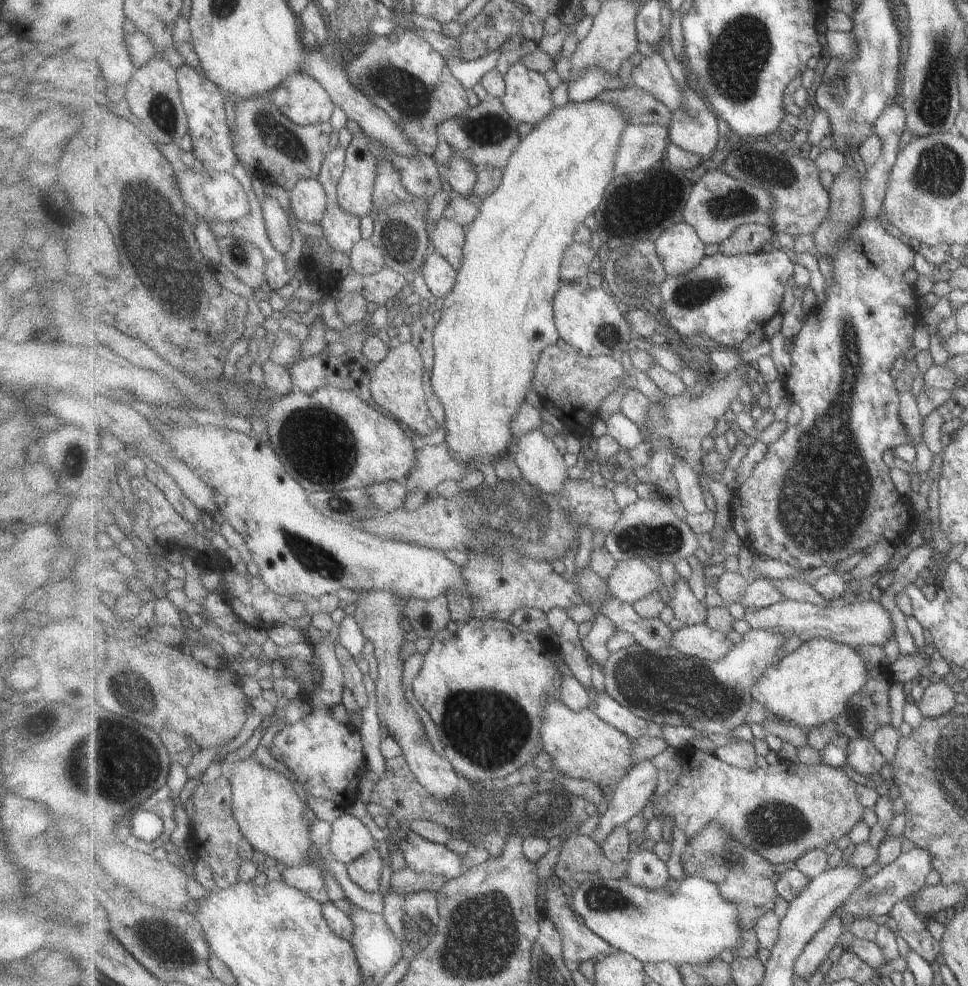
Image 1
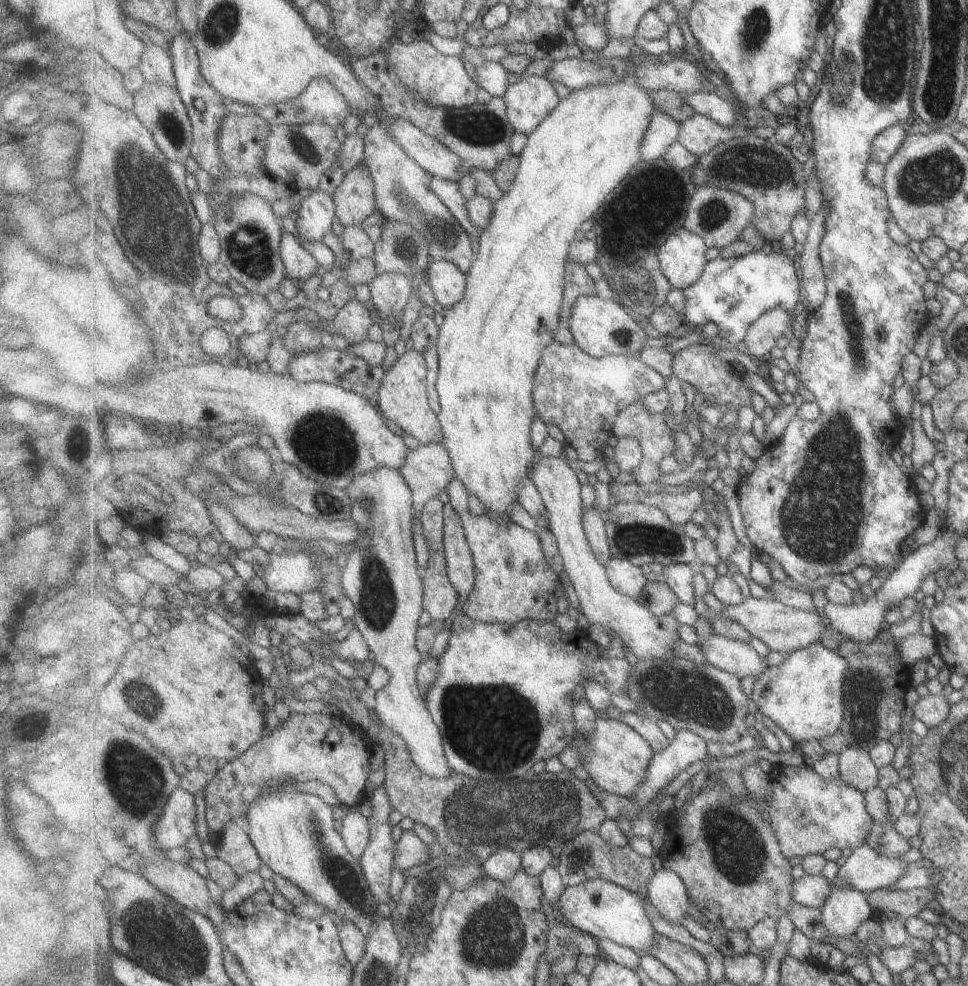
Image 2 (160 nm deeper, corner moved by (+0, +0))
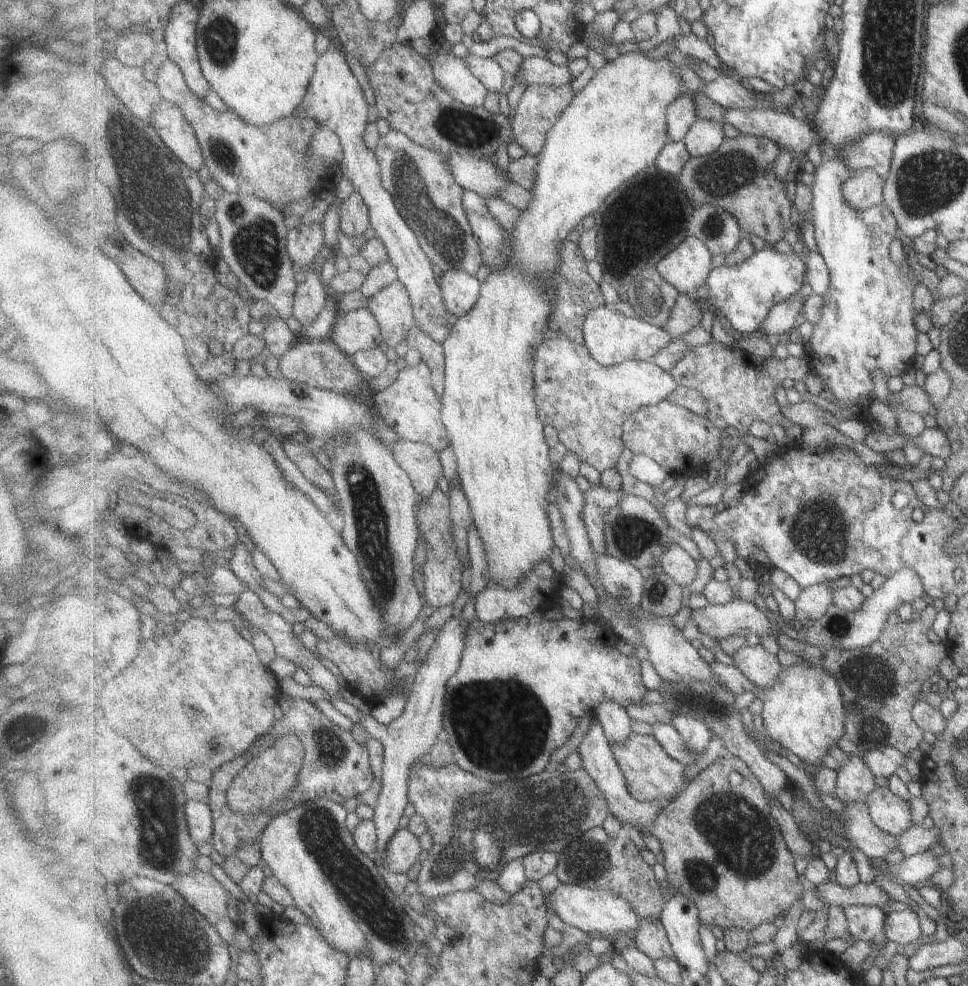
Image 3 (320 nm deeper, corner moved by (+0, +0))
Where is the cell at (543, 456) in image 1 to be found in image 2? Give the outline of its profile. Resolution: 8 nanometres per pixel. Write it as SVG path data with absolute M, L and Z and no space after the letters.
M539 454L531 466L529 477L541 494L548 511L550 532L555 536L558 550L574 587L581 612L589 623L598 623L604 630L614 631L637 659L673 660L675 644L681 640L680 623L672 613L656 616L651 614L636 598L621 594L608 578L608 570L595 558L583 526L583 500L581 482L577 478L575 466L565 458L542 456Z

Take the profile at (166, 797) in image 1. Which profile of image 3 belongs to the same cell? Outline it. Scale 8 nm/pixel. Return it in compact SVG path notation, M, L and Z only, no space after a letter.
M188 799L184 811L190 837L197 843L211 843L214 835L214 818L209 803Z

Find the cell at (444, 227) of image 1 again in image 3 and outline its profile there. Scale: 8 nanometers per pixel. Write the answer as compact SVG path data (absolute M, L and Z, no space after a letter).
M391 129L379 138L374 149L380 163L383 188L393 196L399 214L417 234L419 244L439 271L457 268L475 276L484 264L484 256L469 224L463 192L447 166L447 155L413 142L407 134Z

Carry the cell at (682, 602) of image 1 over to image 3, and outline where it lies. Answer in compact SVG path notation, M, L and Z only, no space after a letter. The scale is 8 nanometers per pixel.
M676 542L665 550L660 567L673 582L683 588L689 587L697 577L697 559Z

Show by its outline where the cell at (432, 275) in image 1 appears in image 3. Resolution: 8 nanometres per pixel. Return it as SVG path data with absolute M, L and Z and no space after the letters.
M451 268L439 271L439 286L444 304L452 318L467 314L479 300L481 282L465 270Z

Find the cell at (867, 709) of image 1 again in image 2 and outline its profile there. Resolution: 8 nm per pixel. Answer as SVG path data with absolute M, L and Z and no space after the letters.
M885 629L880 637L871 643L839 639L839 654L849 660L849 674L845 678L847 692L846 714L844 725L836 734L823 738L821 744L828 752L841 755L851 746L862 744L871 751L881 740L889 740L891 736L900 734L903 730L903 714L905 714L905 694L911 687L909 671L899 650L899 641Z

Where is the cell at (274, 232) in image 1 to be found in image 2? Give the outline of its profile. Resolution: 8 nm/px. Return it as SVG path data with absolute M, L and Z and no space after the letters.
M284 232L280 254L286 267L288 279L297 281L299 287L305 284L309 278L317 276L319 262L301 246L293 234Z

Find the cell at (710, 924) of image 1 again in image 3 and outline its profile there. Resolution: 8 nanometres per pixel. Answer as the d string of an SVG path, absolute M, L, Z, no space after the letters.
M560 883L559 886L546 896L546 904L554 910L563 923L570 927L579 928L590 936L615 936L633 931L634 934L640 923L640 916L634 911L627 899L620 897L607 889L592 889L589 887Z

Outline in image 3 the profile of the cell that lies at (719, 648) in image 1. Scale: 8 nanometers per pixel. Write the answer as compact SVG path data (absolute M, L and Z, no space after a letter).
M761 645L743 646L730 657L737 670L743 672L759 688L771 688L781 674L782 665L778 656Z

